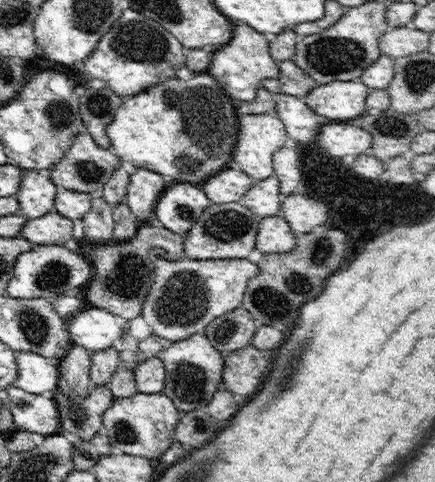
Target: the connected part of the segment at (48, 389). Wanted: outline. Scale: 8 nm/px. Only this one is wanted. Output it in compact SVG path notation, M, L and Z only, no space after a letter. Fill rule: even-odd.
M18 351L16 356L18 377L16 386L30 392L54 398L59 370L57 361L52 361L35 352Z

